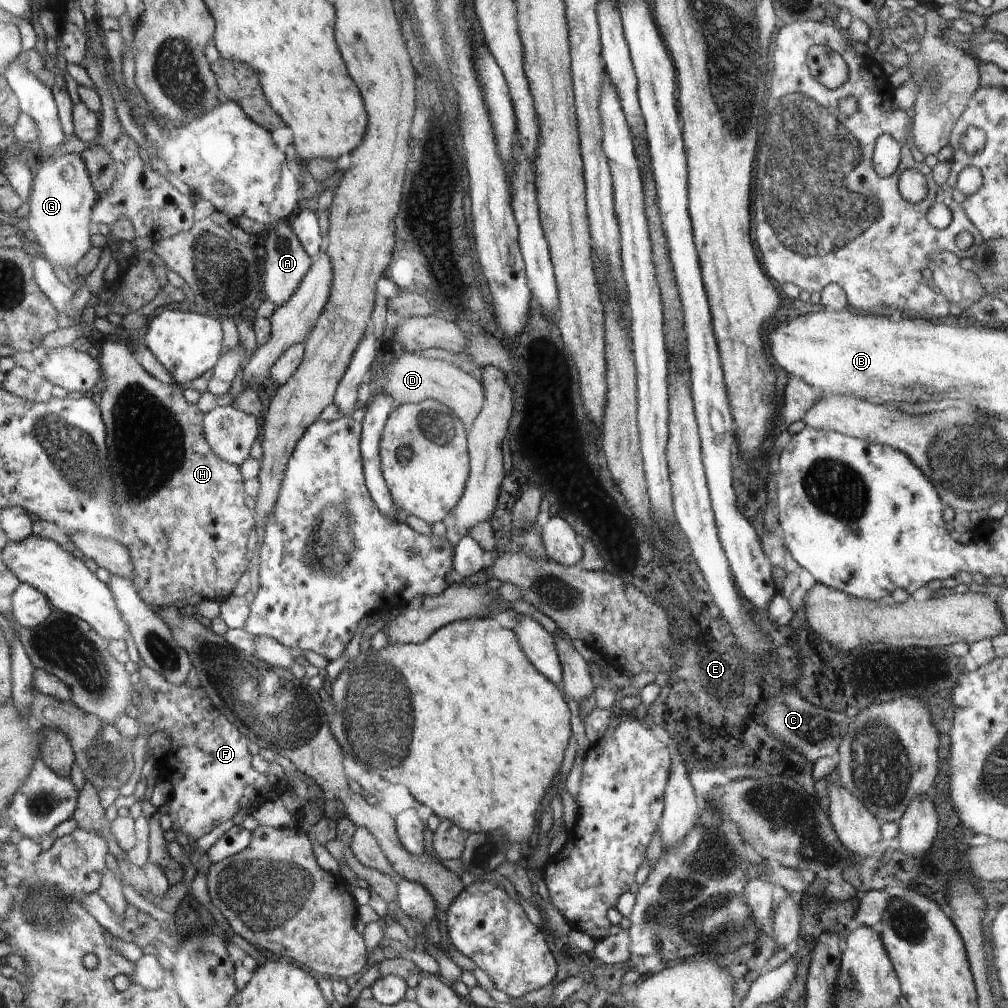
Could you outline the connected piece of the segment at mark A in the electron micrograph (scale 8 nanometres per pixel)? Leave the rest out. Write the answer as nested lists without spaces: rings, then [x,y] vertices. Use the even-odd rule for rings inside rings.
[[[281,221],[276,226],[271,226],[264,232],[265,247],[267,250],[266,263],[264,264],[264,292],[272,304],[285,305],[299,290],[305,276],[310,272],[313,261],[309,253],[305,251],[304,245],[298,240],[297,233],[287,221]]]

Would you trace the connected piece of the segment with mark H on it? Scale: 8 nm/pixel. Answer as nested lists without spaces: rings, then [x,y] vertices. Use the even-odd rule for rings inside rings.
[[[105,338],[99,345],[98,359],[101,362],[104,371],[104,389],[102,399],[98,404],[101,408],[101,416],[105,421],[105,428],[108,433],[106,444],[108,448],[108,469],[112,476],[112,512],[116,514],[120,528],[116,532],[116,541],[118,541],[128,553],[130,564],[132,566],[129,577],[131,578],[140,598],[154,611],[166,606],[174,606],[177,600],[187,599],[193,594],[200,594],[202,599],[210,599],[218,603],[224,602],[233,594],[234,587],[238,584],[240,577],[246,572],[248,562],[246,562],[246,542],[248,542],[248,532],[250,526],[254,526],[254,514],[248,510],[247,504],[244,504],[244,480],[240,476],[238,466],[230,464],[218,456],[202,434],[202,412],[196,405],[190,404],[183,395],[184,387],[179,383],[172,382],[164,384],[156,380],[151,374],[148,374],[144,367],[135,357],[134,346],[121,341],[111,341]]]

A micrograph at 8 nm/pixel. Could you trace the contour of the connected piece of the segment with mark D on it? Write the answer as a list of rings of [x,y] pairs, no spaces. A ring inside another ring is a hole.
[[[399,350],[395,354],[395,358],[388,367],[379,368],[374,381],[369,376],[364,380],[360,385],[358,398],[368,406],[378,393],[390,395],[399,403],[419,403],[424,399],[441,401],[442,404],[453,408],[455,415],[468,429],[479,415],[485,401],[481,382],[470,373],[462,371],[444,359],[429,359],[421,356],[420,353],[404,350]]]

